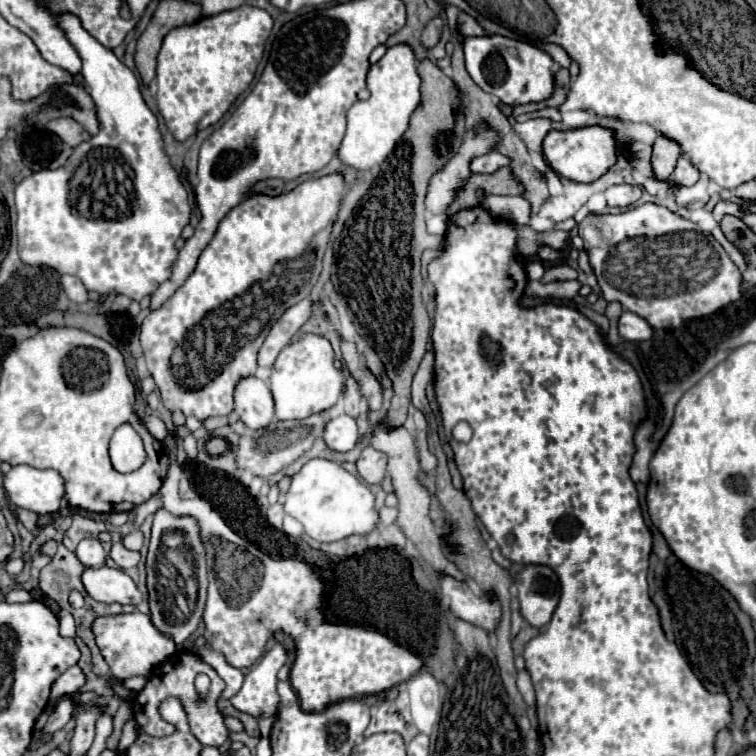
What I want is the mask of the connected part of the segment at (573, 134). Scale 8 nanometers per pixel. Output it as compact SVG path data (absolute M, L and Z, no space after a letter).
M589 126L589 128L577 128L577 130L567 130L559 132L553 130L547 134L543 142L545 158L549 166L553 168L555 174L577 180L577 182L593 182L599 176L603 176L609 166L615 164L615 138L613 132L601 126Z

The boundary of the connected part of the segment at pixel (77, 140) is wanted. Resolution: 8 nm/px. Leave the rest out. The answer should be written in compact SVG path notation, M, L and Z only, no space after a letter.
M63 116L59 120L49 120L47 128L51 132L55 132L69 146L79 146L81 142L85 142L89 138L89 134L85 132L85 128L79 122L67 118L67 116Z

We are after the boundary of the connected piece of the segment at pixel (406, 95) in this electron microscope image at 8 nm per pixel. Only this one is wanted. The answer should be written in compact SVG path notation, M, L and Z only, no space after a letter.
M397 44L371 66L369 74L369 98L355 102L347 112L347 134L339 146L339 160L355 170L373 170L381 166L391 154L397 140L403 136L409 124L409 116L419 104L421 78L415 70L415 56L407 44Z

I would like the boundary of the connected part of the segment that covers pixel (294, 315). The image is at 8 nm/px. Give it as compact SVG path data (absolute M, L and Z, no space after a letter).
M305 298L301 302L297 302L295 306L291 306L289 310L285 310L285 314L273 324L273 328L269 330L257 362L259 366L271 366L277 358L277 354L291 342L291 338L297 334L297 330L307 322L307 318L311 316L311 300Z

